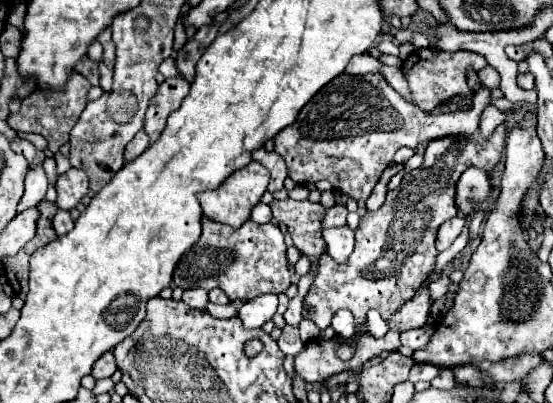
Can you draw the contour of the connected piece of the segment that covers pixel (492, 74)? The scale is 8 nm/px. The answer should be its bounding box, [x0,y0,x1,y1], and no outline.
[478,66,500,88]

